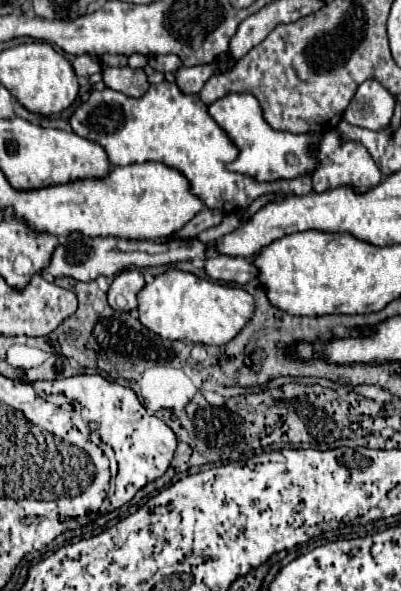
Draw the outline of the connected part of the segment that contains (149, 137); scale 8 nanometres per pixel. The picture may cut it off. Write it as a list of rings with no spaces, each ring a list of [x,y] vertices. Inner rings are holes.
[[[167,80],[151,84],[147,94],[141,98],[129,98],[111,88],[101,92],[93,90],[91,98],[73,112],[69,124],[77,136],[99,144],[113,166],[151,160],[179,170],[189,180],[193,196],[197,196],[207,208],[223,210],[225,214],[245,210],[259,196],[275,194],[275,200],[281,200],[313,192],[309,174],[295,180],[261,184],[249,176],[227,170],[227,164],[237,158],[237,148],[229,142],[227,134],[213,122],[213,118],[209,118],[207,106],[197,94],[183,94]]]

